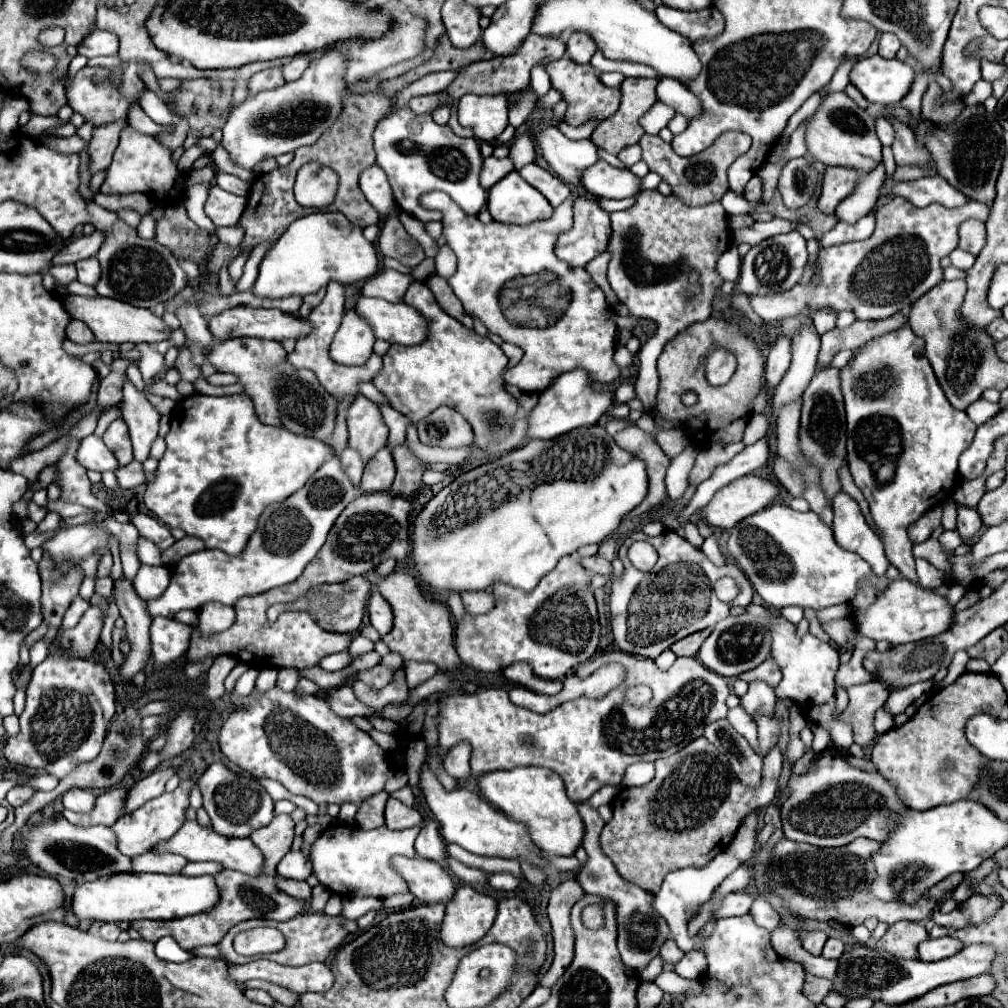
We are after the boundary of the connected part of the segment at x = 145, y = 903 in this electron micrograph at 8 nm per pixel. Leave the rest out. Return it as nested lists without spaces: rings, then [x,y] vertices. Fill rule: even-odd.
[[[119,873],[101,877],[93,883],[81,883],[75,889],[73,911],[79,919],[97,921],[137,921],[137,919],[177,919],[211,911],[219,903],[219,887],[213,875],[155,875],[155,873]]]

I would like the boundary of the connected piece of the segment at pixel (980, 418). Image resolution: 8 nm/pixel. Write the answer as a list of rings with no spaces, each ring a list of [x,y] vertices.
[[[979,399],[979,401],[971,403],[969,409],[967,409],[969,419],[971,419],[977,427],[979,427],[981,423],[989,421],[995,413],[999,413],[999,405],[997,405],[997,403],[991,403],[991,401],[985,401],[985,399]]]

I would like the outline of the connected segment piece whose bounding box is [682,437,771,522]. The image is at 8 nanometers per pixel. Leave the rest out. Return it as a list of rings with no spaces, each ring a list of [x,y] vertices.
[[[763,437],[763,439],[759,439],[757,443],[745,447],[739,455],[735,455],[735,457],[731,459],[731,463],[717,467],[715,473],[713,473],[707,481],[703,481],[703,483],[697,487],[695,497],[691,499],[691,503],[689,503],[683,511],[682,515],[684,520],[688,522],[692,515],[699,513],[699,511],[713,499],[713,495],[715,495],[723,485],[727,485],[727,483],[731,483],[733,479],[743,477],[743,475],[747,475],[747,473],[751,473],[751,471],[763,467],[763,465],[767,463],[767,459],[769,459],[769,453],[771,453],[771,451],[769,451],[769,441],[767,441],[767,437]]]

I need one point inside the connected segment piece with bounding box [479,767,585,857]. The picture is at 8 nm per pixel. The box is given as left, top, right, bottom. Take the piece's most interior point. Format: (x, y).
(535, 796)

